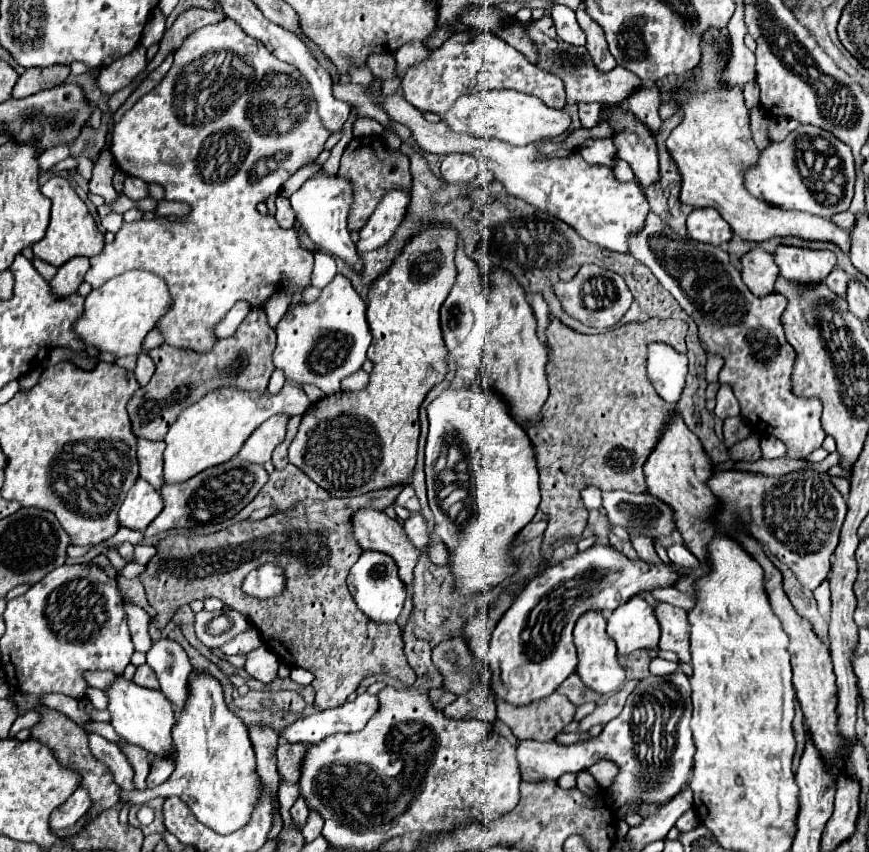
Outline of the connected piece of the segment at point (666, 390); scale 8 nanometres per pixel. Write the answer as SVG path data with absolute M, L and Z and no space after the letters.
M651 343L647 357L647 373L659 397L667 403L677 403L685 385L687 357L677 353L669 345Z

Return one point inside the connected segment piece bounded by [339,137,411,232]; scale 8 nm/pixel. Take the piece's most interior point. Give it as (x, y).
(372, 175)

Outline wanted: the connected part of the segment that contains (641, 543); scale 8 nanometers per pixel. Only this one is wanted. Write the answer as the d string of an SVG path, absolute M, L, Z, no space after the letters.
M629 533L629 537L631 537L631 543L633 543L633 547L635 547L635 551L637 551L637 555L643 559L643 561L647 561L647 563L661 563L661 559L657 557L657 553L655 553L655 549L653 549L653 541L651 541L651 537L643 537L643 535L637 535L637 533Z

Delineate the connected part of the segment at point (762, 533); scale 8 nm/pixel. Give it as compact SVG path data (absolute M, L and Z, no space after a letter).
M805 467L781 477L767 477L731 469L717 471L709 485L721 501L717 523L723 529L733 531L743 521L745 531L783 561L809 591L815 591L829 577L831 555L839 543L839 531L847 513L845 499L833 487L829 473Z

